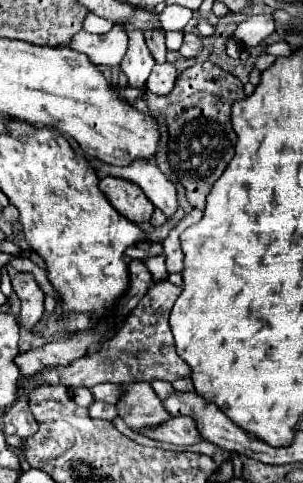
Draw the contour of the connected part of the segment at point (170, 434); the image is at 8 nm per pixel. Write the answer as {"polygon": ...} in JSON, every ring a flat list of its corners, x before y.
{"polygon":[[175,417,165,421,165,425,157,425,153,429,135,429,135,431,145,437,165,441,165,443,175,443,175,445,193,445,201,441,195,423,189,417]]}

